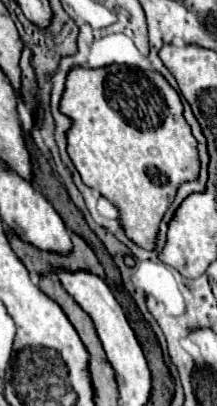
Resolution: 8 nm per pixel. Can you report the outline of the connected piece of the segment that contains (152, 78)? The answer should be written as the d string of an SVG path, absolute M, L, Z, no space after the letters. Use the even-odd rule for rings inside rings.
M110 65L110 67L102 67L102 69L72 69L72 73L68 75L68 89L64 91L64 97L62 97L62 111L74 119L74 127L68 131L68 155L70 159L74 161L76 169L80 171L82 175L82 181L100 191L108 201L112 201L118 209L120 209L120 217L122 217L122 223L124 223L124 229L126 229L126 235L140 247L144 249L154 249L156 247L156 235L158 235L158 227L160 227L160 221L166 213L166 209L170 207L170 203L174 201L176 197L176 191L182 183L186 181L194 181L198 179L198 173L200 173L200 155L198 155L198 141L194 139L192 135L192 129L190 125L186 123L184 119L184 105L178 97L178 93L168 85L168 81L156 73L156 71L142 71L138 67L126 67L126 65Z

